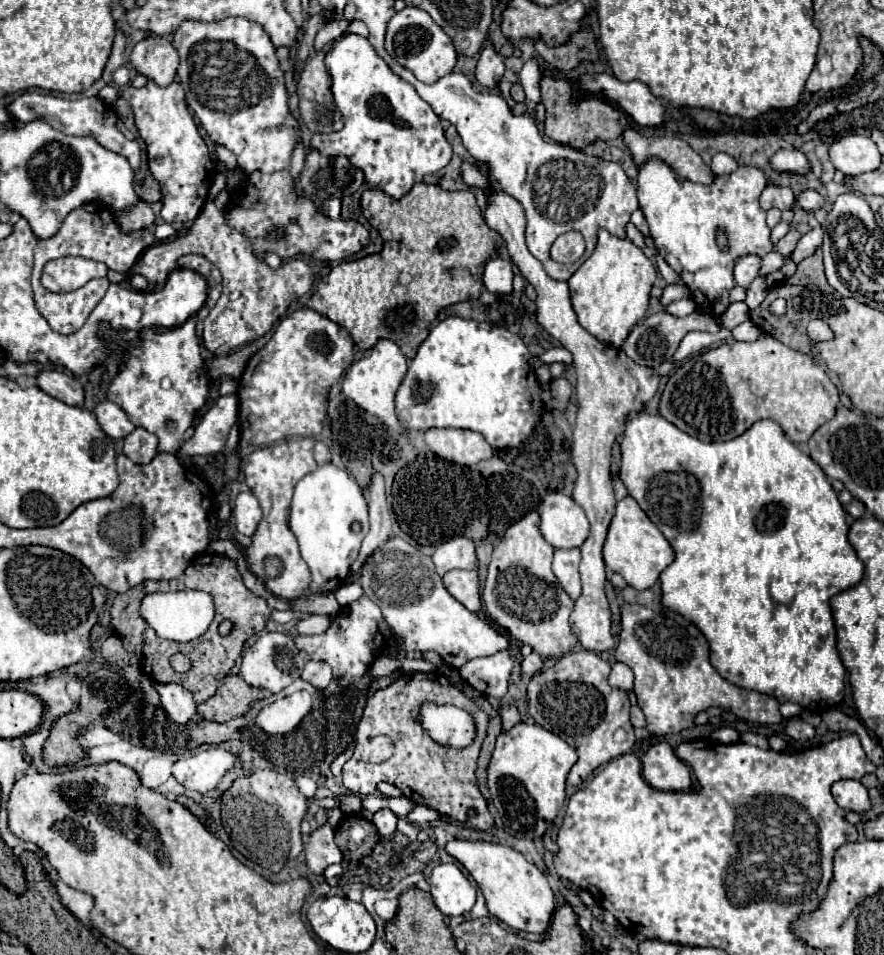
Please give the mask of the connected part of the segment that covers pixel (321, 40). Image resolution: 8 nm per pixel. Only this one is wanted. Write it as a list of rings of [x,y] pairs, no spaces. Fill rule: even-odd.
[[[334,20],[334,22],[328,22],[318,34],[316,34],[316,40],[314,40],[314,48],[320,52],[322,50],[322,44],[328,44],[332,42],[334,38],[338,38],[340,34],[344,34],[348,30],[350,22],[346,20]]]

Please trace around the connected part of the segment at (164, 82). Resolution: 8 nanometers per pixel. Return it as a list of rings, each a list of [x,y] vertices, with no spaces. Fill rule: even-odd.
[[[148,36],[134,46],[130,64],[138,74],[144,74],[158,86],[170,86],[178,68],[178,52],[166,38]]]

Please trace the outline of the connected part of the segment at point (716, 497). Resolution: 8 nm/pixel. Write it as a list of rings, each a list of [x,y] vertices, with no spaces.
[[[642,412],[638,418],[626,422],[620,448],[622,448],[620,478],[628,488],[628,494],[634,500],[638,500],[640,508],[648,514],[648,518],[658,526],[658,530],[666,536],[666,540],[674,548],[674,562],[660,574],[662,604],[682,614],[684,618],[690,618],[698,626],[698,630],[710,642],[710,662],[714,662],[714,668],[722,674],[722,678],[726,678],[736,686],[770,694],[780,704],[782,702],[800,704],[802,708],[814,714],[822,714],[834,704],[838,704],[844,698],[846,668],[842,666],[842,660],[836,650],[836,630],[834,630],[834,620],[830,612],[830,598],[858,584],[862,580],[864,566],[848,542],[848,536],[846,536],[848,524],[846,524],[844,510],[838,502],[838,494],[830,486],[822,468],[810,456],[800,452],[800,448],[786,438],[782,428],[774,420],[758,420],[754,422],[754,426],[750,426],[750,430],[746,430],[734,440],[704,444],[702,440],[692,438],[686,432],[678,430],[672,422],[666,422],[666,418],[662,418],[660,414],[652,416]]]

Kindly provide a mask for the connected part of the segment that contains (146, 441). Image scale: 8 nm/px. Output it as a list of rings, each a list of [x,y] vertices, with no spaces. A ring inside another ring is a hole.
[[[136,428],[124,438],[124,454],[136,464],[148,464],[156,456],[156,448],[158,438],[142,428]]]

